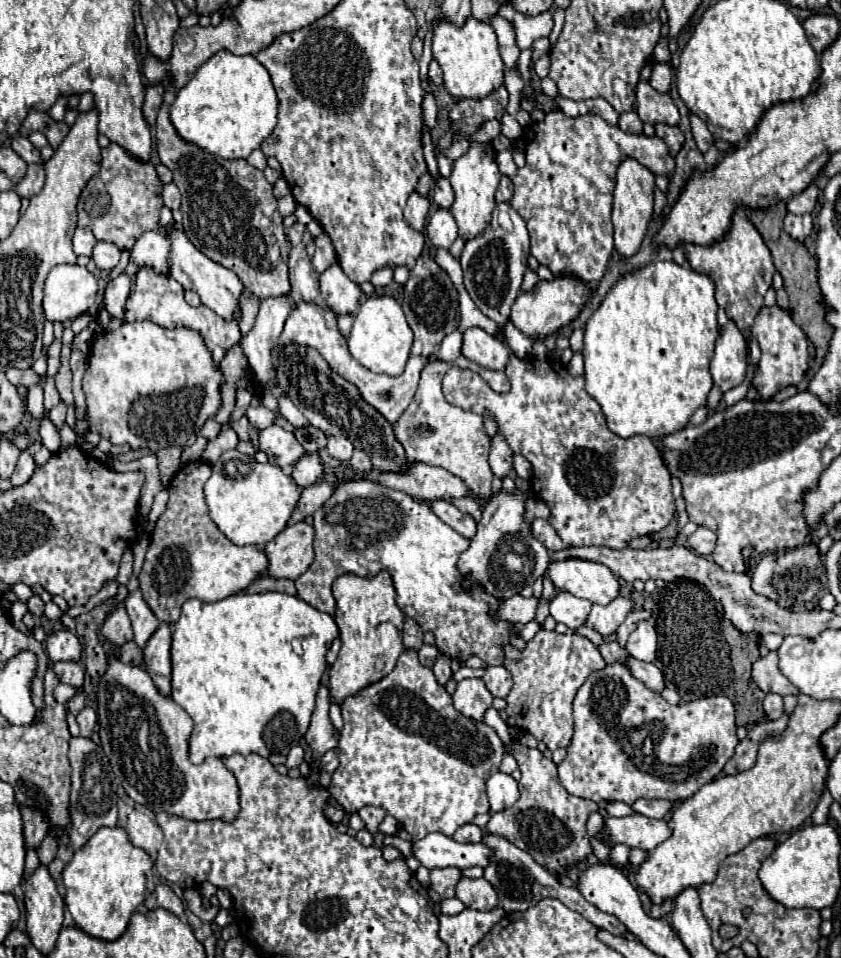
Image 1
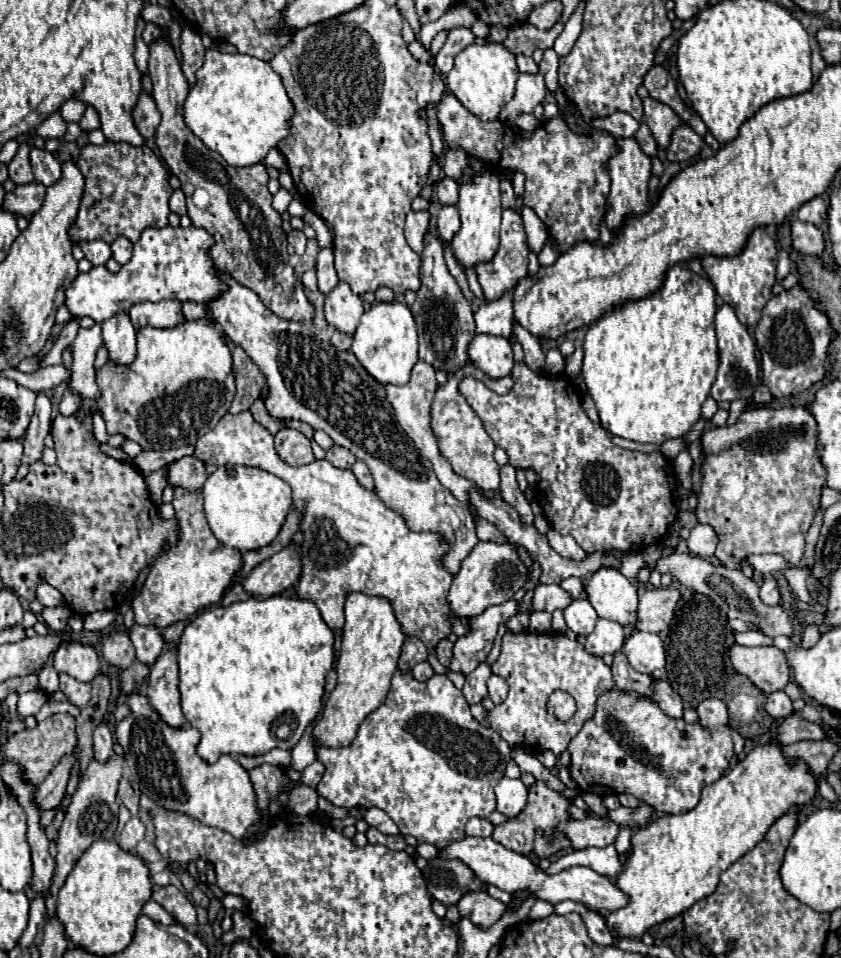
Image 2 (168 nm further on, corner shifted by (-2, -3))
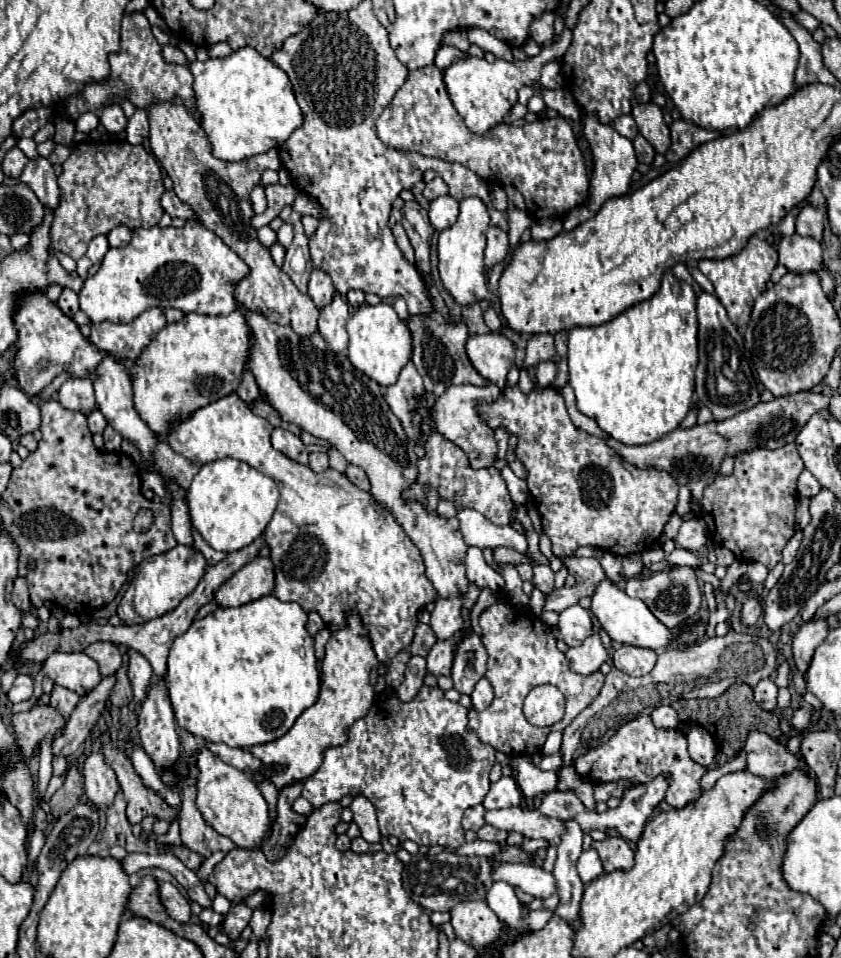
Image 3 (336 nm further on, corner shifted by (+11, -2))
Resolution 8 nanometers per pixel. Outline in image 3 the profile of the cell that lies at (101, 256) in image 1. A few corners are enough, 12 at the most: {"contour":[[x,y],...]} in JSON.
{"contour":[[125,225],[109,231],[109,247],[125,247],[131,231]]}

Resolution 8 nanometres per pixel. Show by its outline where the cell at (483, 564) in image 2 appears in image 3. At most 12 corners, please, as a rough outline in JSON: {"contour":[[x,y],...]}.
{"contour":[[469,581],[467,593],[439,597],[431,611],[437,639],[449,639],[465,625],[481,587]]}

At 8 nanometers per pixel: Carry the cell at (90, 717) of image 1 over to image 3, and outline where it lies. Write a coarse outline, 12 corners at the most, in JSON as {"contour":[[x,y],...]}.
{"contour":[[101,751],[83,763],[85,793],[109,807],[119,789]]}

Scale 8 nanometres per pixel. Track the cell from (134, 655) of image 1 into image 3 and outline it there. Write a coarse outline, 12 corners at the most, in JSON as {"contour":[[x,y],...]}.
{"contour":[[122,656],[117,683],[111,691],[111,703],[123,707],[133,699],[127,677],[129,657]]}

